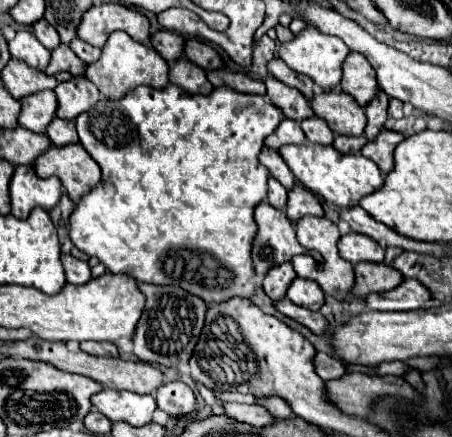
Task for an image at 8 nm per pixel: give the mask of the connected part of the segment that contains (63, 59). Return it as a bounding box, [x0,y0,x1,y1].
[45,44,87,76]

